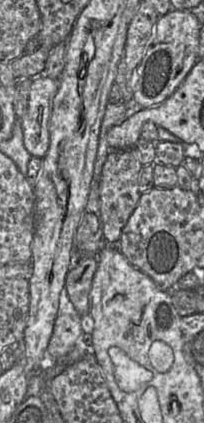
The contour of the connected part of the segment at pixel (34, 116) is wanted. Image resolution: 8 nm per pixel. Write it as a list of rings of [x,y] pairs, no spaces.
[[[41,74],[32,79],[27,111],[20,119],[23,142],[34,157],[43,159],[50,146],[49,120],[59,81]]]

